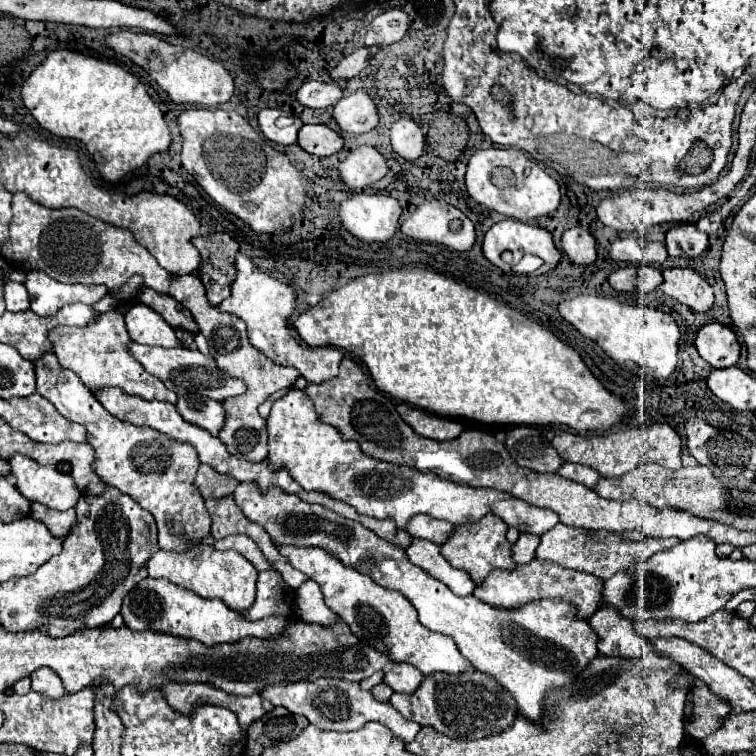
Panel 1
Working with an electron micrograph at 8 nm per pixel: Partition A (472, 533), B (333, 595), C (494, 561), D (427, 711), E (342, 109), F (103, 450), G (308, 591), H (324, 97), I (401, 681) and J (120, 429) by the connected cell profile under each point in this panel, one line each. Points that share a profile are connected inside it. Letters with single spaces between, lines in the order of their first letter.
A C
B
D
E
F J
G
H
I

